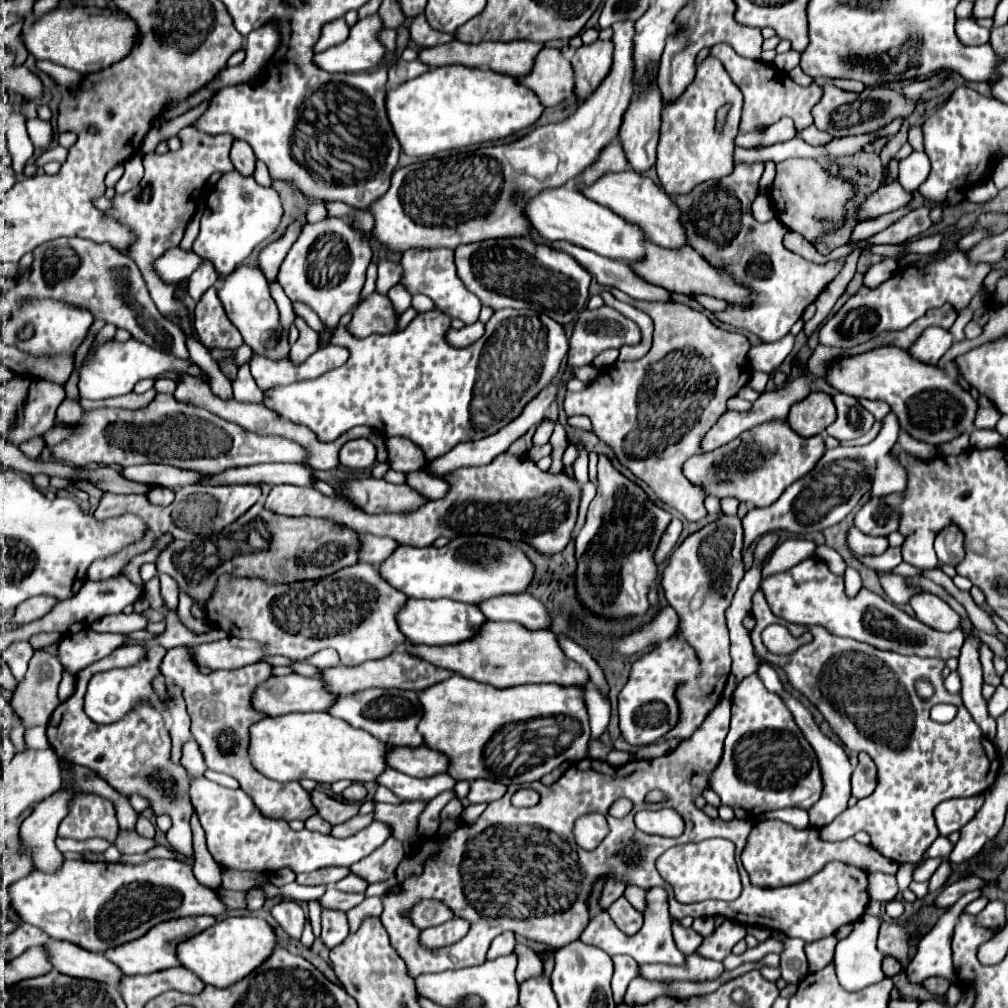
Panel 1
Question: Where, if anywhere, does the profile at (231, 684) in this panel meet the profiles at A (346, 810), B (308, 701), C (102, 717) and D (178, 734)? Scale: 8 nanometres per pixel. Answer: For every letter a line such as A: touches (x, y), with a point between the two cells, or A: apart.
A: touches (312, 804)
B: touches (254, 696)
C: touches (160, 662)
D: touches (184, 704)

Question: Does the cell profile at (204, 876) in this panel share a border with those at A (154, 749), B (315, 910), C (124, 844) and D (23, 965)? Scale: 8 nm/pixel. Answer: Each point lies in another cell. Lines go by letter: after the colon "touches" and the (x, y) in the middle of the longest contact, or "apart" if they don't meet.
A: touches (191, 834)
B: apart
C: apart
D: apart

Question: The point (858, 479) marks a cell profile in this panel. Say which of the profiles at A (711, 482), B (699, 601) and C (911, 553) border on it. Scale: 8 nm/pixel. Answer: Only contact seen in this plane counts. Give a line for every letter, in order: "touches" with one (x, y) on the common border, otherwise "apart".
A: touches (792, 483)
B: touches (742, 536)
C: apart

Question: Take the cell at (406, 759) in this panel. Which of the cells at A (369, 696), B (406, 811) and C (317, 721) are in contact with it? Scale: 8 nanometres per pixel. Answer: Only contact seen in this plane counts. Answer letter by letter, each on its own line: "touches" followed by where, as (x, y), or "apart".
A: touches (407, 745)
B: apart
C: touches (387, 757)

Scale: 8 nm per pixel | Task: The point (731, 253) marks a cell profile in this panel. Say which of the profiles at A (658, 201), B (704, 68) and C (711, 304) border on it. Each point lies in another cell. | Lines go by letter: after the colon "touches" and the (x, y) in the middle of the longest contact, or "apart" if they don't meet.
A: touches (682, 219)
B: touches (706, 181)
C: touches (723, 310)

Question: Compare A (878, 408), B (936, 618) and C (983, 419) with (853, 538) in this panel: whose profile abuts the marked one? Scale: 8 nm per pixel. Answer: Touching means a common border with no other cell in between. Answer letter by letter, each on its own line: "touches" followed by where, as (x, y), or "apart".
A: apart
B: apart
C: apart

